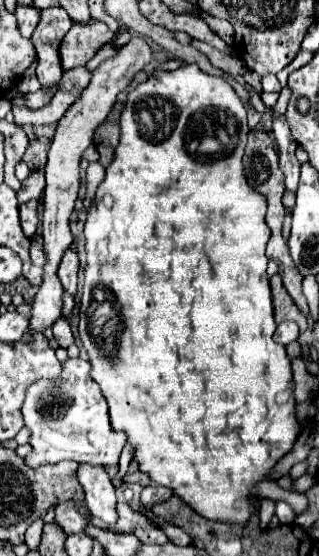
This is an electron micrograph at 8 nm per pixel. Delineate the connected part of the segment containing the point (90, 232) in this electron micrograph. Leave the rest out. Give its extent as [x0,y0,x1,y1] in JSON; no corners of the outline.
[79,65,299,523]

